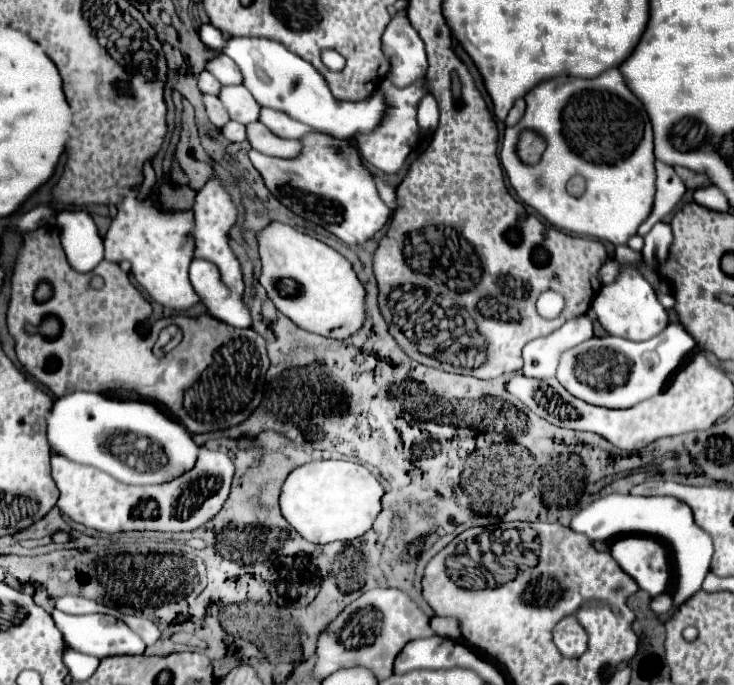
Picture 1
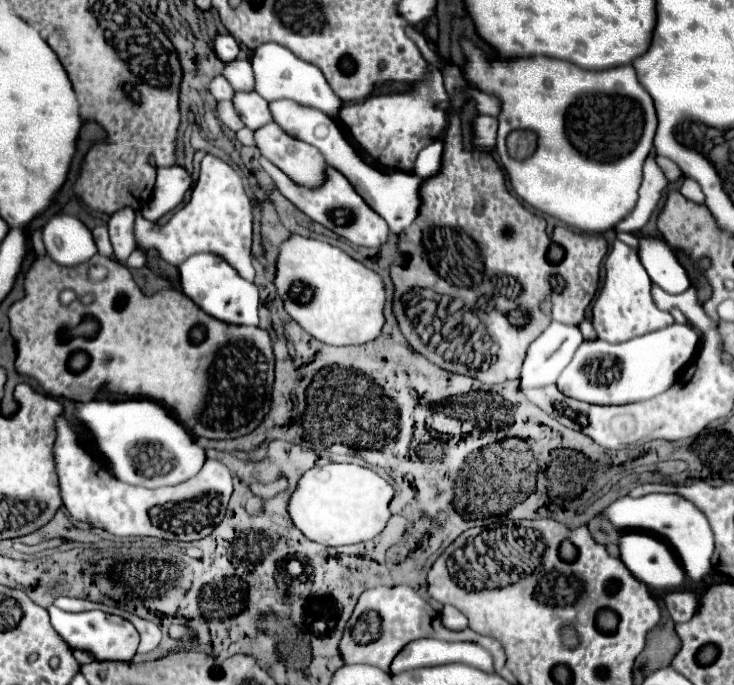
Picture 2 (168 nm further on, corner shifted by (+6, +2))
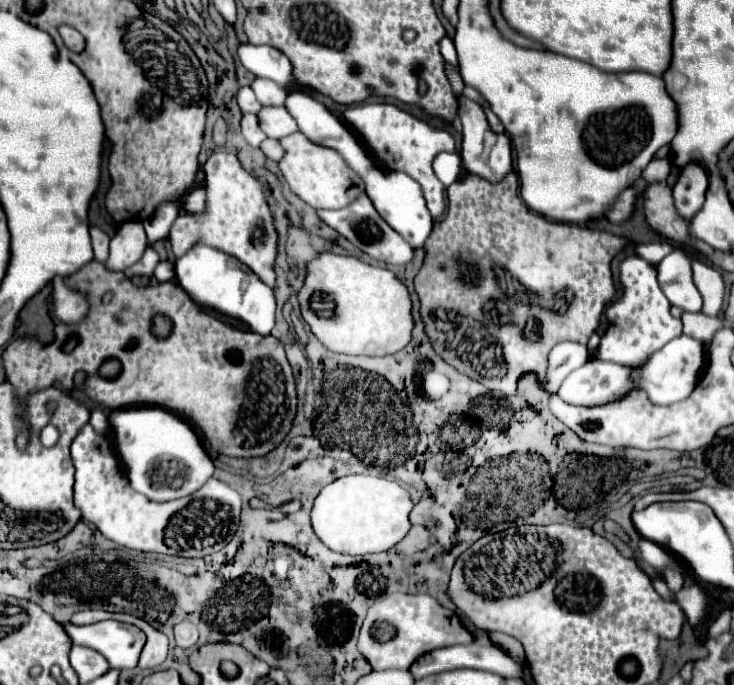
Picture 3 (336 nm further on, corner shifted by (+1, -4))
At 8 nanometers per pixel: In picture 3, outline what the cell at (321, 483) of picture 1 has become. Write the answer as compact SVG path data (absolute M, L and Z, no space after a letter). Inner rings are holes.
M353 474L333 480L321 488L311 508L311 526L317 538L331 550L341 554L371 554L393 548L409 532L409 512L413 502L409 492L397 482Z

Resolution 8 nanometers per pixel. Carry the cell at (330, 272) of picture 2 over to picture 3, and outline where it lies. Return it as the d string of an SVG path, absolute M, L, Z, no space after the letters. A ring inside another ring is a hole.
M321 252L317 258L313 258L307 264L307 274L305 282L297 294L299 304L301 304L301 316L309 324L311 332L319 338L319 342L329 348L331 352L339 354L355 354L351 352L357 346L357 354L365 356L385 356L385 354L395 354L399 352L409 340L411 340L411 328L413 328L413 318L411 318L411 300L407 288L395 278L393 272L385 268L375 268L371 264L365 264L353 256L339 256L333 252ZM327 298L333 300L335 308L333 314L329 316L319 312L319 302L325 302Z

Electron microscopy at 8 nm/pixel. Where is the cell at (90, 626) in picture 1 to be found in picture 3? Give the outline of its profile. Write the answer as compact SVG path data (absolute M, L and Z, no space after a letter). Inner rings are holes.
M105 620L89 626L63 622L65 632L77 646L87 646L103 654L111 668L135 668L145 644L145 634L133 624Z

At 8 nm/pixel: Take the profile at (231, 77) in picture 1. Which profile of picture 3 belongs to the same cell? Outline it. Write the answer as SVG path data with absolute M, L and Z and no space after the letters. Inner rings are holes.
M255 78L251 82L251 90L255 92L257 100L263 104L263 106L283 106L287 94L285 90L281 90L275 82L269 82L265 78Z

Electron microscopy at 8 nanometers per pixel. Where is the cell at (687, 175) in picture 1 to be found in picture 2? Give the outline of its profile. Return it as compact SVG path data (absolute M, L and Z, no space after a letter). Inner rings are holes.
M656 156L656 164L660 166L660 170L664 172L664 176L666 176L670 182L674 182L674 180L678 180L678 178L682 176L680 168L678 168L672 160L668 160L668 158L664 158L664 156Z

